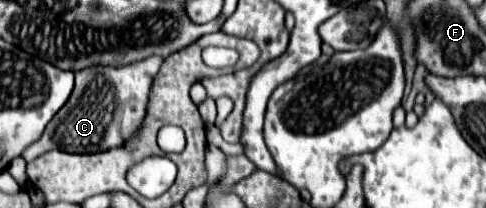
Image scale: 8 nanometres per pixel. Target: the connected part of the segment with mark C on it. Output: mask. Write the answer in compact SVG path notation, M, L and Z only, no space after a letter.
M159 56L129 64L125 68L87 68L75 74L75 88L67 104L49 122L43 136L31 144L21 156L29 162L53 148L73 154L95 154L123 146L133 138L145 122L149 94L159 74Z

